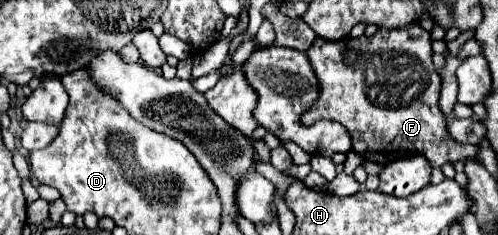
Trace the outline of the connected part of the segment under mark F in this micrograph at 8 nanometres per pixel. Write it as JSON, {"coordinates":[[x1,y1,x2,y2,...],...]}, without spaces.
{"coordinates":[[410,23,402,29,378,29,374,37,346,37,342,41,326,41,316,39,314,45,306,51,314,73,318,75,320,93,314,105,304,115,304,121,318,121,330,119,344,125,352,137,352,151,358,153,362,159,388,165,396,159,406,155,424,155,432,167,442,167,452,161,460,161,464,157,474,157,476,147,467,143,462,147,448,137,446,121,442,111,438,109,438,91,440,91,440,77,432,65,432,37,420,23]]}

